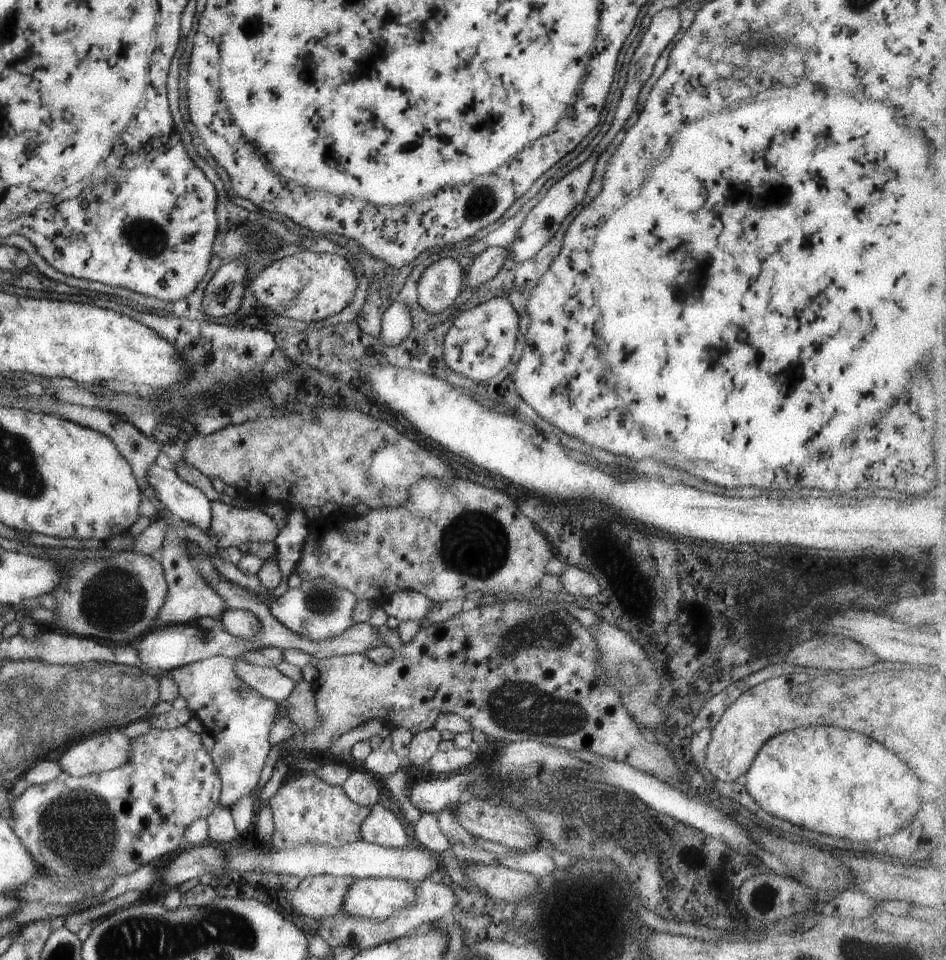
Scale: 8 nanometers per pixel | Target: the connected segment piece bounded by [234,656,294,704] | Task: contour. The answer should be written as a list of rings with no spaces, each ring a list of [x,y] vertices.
[[[240,656],[234,660],[234,663],[235,674],[261,697],[279,704],[290,696],[294,681],[277,672],[275,668],[250,665]]]

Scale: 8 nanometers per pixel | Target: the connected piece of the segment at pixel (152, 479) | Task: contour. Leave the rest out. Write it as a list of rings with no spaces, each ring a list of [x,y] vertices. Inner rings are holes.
[[[154,462],[147,469],[146,483],[153,496],[175,518],[203,531],[210,526],[211,503],[193,486],[183,482],[175,470],[166,470]]]

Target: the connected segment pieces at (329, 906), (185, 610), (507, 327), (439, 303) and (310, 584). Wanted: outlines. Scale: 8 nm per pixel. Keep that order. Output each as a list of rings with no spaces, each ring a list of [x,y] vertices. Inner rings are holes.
[[[333,875],[303,877],[293,891],[291,906],[297,914],[315,920],[332,917],[340,912],[345,891],[352,880],[352,877]]]
[[[169,528],[159,546],[157,560],[163,569],[163,576],[167,585],[167,594],[163,606],[153,619],[153,626],[163,626],[173,623],[187,623],[190,619],[197,620],[201,616],[209,616],[220,625],[221,615],[227,606],[223,600],[208,584],[202,576],[192,567],[192,561],[186,554],[185,540],[177,537],[175,530]]]
[[[490,298],[469,310],[459,312],[442,340],[444,363],[455,372],[473,380],[487,380],[509,362],[517,334],[517,314],[504,298]]]
[[[439,258],[423,270],[418,278],[416,299],[428,313],[445,310],[462,296],[465,270],[452,258]]]
[[[319,577],[301,581],[297,588],[288,588],[271,603],[269,612],[288,631],[315,643],[325,643],[328,639],[341,635],[343,631],[355,624],[351,618],[351,611],[357,601],[359,600],[356,600],[356,596],[346,588]]]

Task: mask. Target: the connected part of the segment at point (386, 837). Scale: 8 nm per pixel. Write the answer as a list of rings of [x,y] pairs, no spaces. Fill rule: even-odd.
[[[381,802],[375,803],[364,816],[359,825],[359,834],[361,840],[366,843],[383,845],[386,847],[403,848],[409,846],[405,827],[401,826],[397,816],[392,810],[386,809]]]

